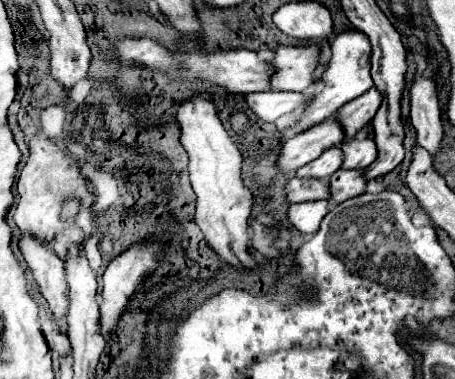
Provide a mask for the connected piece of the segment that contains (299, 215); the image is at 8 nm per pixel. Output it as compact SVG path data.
M315 200L289 206L287 218L289 224L301 234L313 234L319 230L319 224L327 212L329 212L329 200Z

